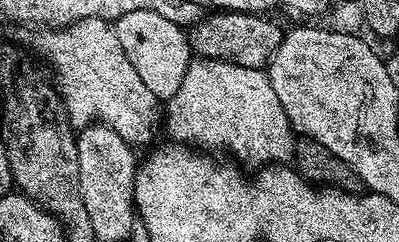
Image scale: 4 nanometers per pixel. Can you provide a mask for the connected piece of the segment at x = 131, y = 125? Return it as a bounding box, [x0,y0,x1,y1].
[35,19,165,149]

